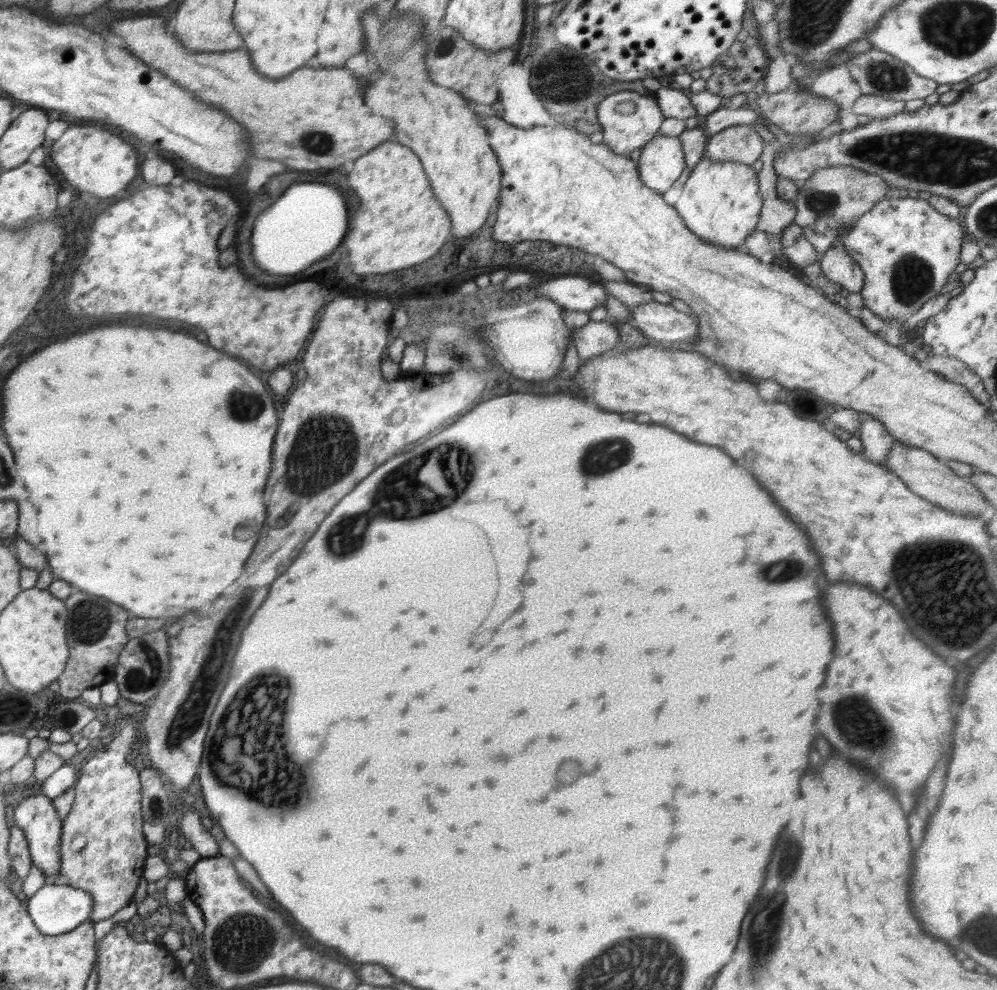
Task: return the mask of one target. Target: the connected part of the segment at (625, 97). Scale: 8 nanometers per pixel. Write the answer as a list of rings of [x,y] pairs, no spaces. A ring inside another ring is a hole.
[[[636,91],[618,92],[618,94],[611,94],[608,98],[604,98],[598,105],[597,117],[600,126],[602,127],[602,134],[604,136],[603,142],[619,155],[630,154],[635,148],[642,148],[648,144],[650,140],[659,135],[662,121],[665,116],[661,113],[659,104],[656,99],[650,95],[641,95]],[[622,102],[632,102],[634,104],[634,112],[626,114],[626,112],[617,112],[616,106]]]

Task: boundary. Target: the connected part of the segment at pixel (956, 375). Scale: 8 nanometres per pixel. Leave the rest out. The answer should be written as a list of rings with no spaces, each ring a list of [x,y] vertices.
[[[929,353],[929,357],[923,364],[932,372],[944,376],[946,380],[954,384],[961,384],[968,392],[980,382],[981,378],[966,363],[956,357]]]

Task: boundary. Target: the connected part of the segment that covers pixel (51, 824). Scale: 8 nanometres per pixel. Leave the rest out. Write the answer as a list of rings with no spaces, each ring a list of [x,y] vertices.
[[[44,793],[31,795],[22,799],[14,808],[14,824],[24,831],[29,844],[29,851],[34,866],[37,866],[46,876],[61,875],[61,836],[64,819],[58,814],[53,800]]]

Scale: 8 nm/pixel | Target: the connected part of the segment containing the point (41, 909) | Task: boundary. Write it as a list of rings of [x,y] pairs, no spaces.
[[[68,885],[41,887],[28,899],[37,929],[48,936],[67,933],[90,918],[93,898],[89,892]]]

